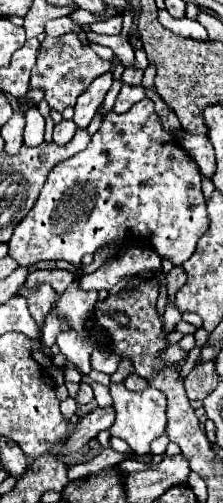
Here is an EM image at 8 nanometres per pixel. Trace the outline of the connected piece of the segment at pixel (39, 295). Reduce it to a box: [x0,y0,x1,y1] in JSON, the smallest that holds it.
[17,284,57,326]

